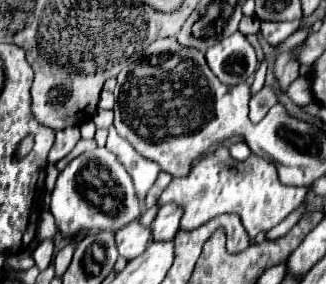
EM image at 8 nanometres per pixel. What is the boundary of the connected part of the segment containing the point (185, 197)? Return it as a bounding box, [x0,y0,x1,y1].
[159,147,307,239]

